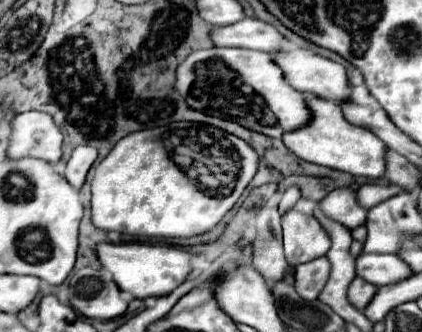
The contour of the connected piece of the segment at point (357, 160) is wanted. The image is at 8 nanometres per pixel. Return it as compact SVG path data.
M307 96L307 104L313 110L311 124L305 126L305 128L299 128L295 132L287 132L283 136L285 146L295 156L299 156L305 162L321 164L321 166L327 166L327 168L333 168L333 170L349 172L353 176L365 176L365 178L371 178L371 180L377 180L377 178L385 176L387 146L379 138L375 138L375 134L371 134L371 130L347 122L341 106L335 104L335 102L327 102L323 98Z

